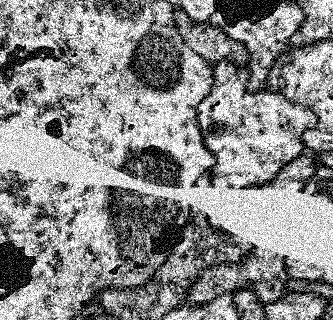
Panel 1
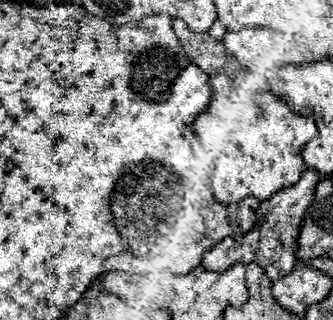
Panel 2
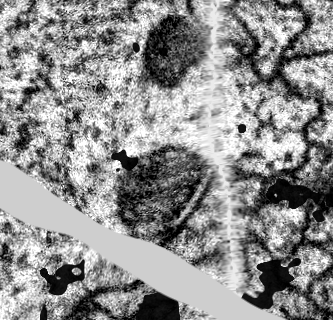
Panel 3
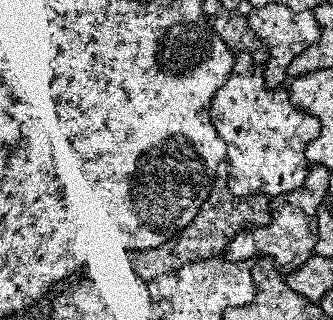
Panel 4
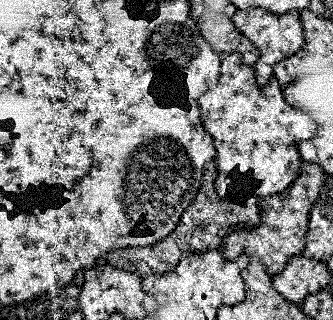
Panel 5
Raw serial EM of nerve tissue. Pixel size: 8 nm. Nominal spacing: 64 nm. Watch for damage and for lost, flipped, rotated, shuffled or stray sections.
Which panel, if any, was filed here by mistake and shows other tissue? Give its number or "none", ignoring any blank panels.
none

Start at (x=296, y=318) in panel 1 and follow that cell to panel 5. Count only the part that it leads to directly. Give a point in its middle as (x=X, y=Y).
(x=303, y=277)

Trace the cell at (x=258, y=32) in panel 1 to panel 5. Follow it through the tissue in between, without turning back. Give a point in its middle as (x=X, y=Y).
(x=277, y=37)

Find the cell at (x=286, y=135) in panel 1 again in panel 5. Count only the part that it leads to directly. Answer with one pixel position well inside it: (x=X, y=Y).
(x=257, y=137)

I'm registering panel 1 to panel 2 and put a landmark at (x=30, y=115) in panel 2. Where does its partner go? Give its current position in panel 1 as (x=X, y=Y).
(x=38, y=86)

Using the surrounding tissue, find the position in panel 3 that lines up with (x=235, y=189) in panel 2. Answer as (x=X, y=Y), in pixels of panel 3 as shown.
(x=238, y=171)

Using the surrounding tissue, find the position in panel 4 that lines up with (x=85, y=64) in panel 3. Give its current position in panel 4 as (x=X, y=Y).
(x=92, y=68)

